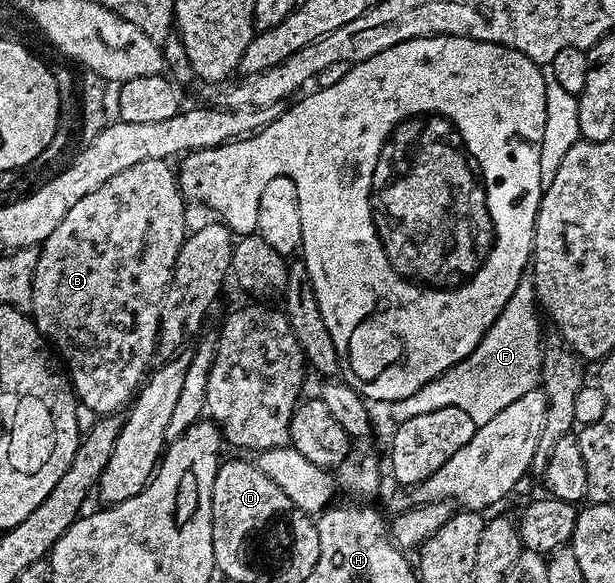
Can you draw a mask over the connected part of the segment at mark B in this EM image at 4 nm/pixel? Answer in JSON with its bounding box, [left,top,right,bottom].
[32,162,188,416]

